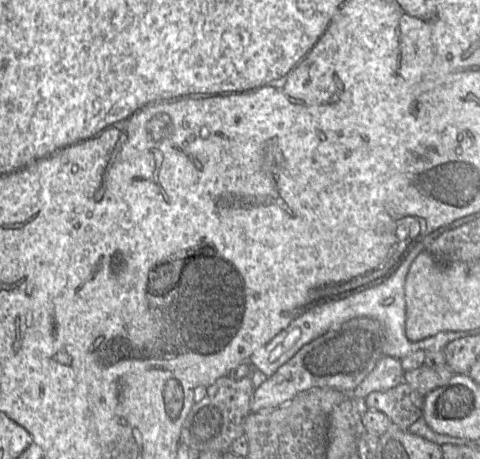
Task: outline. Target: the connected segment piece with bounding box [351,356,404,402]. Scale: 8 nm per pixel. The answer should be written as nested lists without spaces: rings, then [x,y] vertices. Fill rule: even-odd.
[[[383,356],[367,377],[353,390],[351,396],[362,402],[371,392],[389,390],[402,383],[403,379],[404,370],[401,360],[392,356]]]

